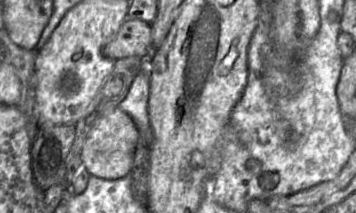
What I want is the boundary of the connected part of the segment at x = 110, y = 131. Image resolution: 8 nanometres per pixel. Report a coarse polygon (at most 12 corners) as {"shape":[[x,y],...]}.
{"shape":[[114,108],[95,122],[81,158],[90,175],[130,174],[139,140]]}

